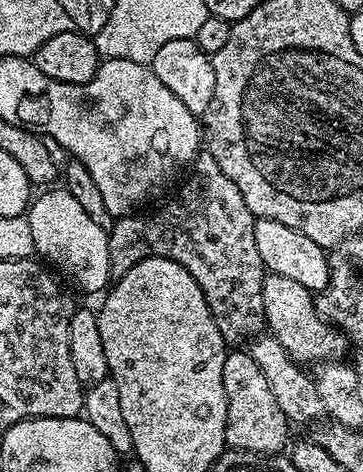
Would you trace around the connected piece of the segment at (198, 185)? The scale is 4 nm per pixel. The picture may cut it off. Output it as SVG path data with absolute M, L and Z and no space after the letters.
M206 149L195 156L190 171L191 176L180 185L179 192L152 215L132 213L114 220L107 237L111 274L124 275L142 259L153 257L181 265L205 293L223 340L239 345L242 339L258 336L267 321L263 308L265 268L253 237L256 217L245 205L241 189L221 173L221 165Z

